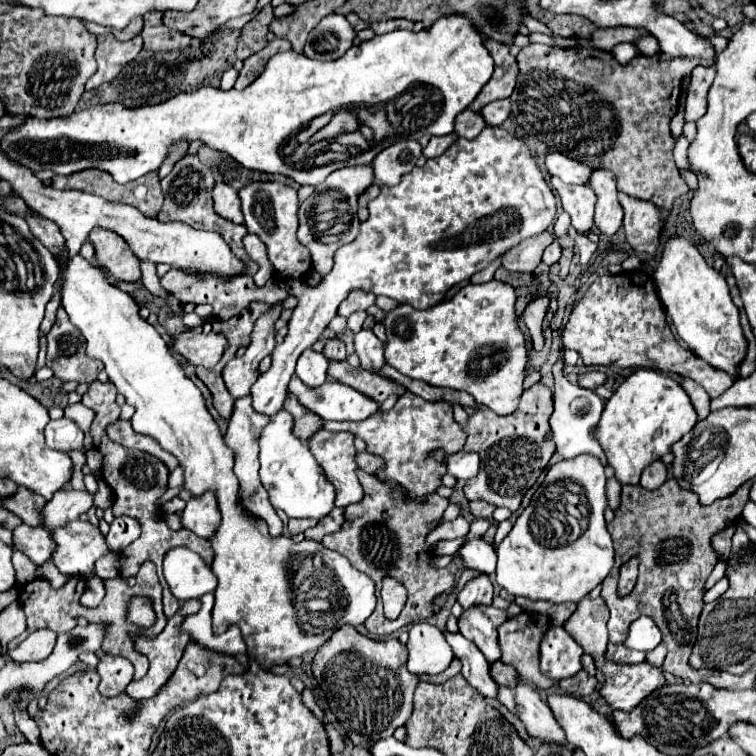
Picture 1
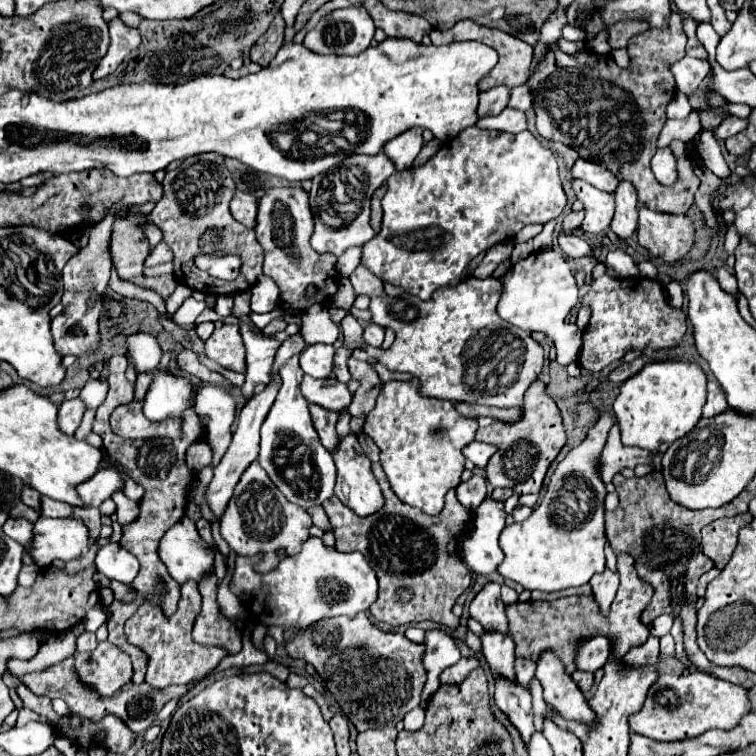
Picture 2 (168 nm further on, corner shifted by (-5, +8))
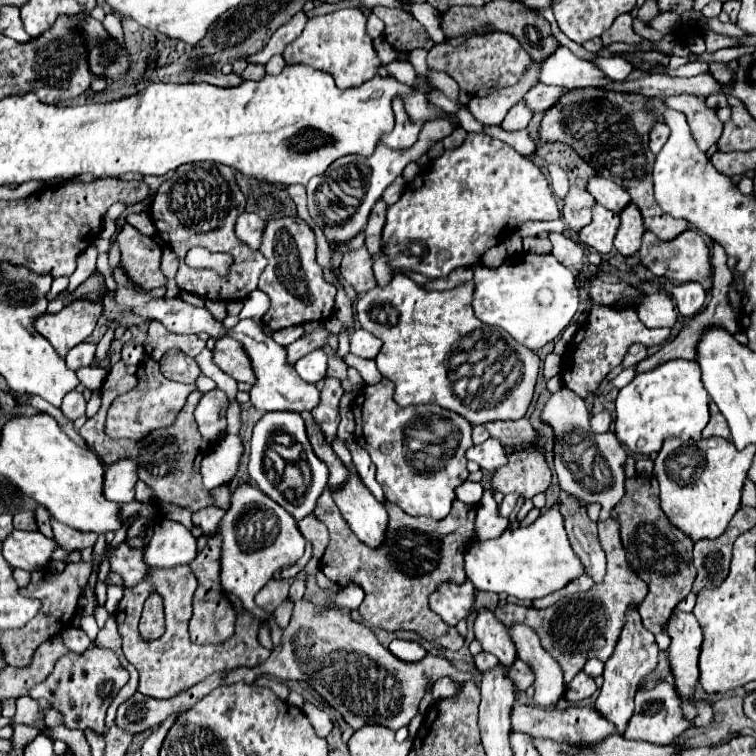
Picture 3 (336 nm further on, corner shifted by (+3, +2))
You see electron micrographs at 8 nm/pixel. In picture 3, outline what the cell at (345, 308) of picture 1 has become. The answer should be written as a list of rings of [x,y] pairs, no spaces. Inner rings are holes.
[[[360,247],[356,251],[348,251],[342,261],[344,279],[356,289],[358,295],[376,287],[376,279],[372,275],[372,257],[368,249]]]

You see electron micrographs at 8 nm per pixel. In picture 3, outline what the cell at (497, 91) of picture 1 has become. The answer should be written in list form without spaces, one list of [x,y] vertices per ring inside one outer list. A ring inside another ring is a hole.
[[[494,31],[490,35],[470,37],[452,55],[450,55],[448,43],[434,45],[428,51],[428,65],[436,71],[444,71],[450,77],[454,77],[460,89],[470,93],[472,97],[482,97],[496,89],[516,85],[516,81],[520,81],[520,77],[524,75],[524,69],[528,69],[530,63],[532,59],[524,51],[524,47],[516,41],[516,37],[512,37],[510,33],[500,33],[500,31]]]

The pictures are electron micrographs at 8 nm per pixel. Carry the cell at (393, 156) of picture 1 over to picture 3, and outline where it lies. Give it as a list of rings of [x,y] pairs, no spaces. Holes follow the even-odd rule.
[[[394,99],[392,109],[394,109],[394,115],[396,115],[396,125],[394,125],[394,129],[390,133],[386,133],[382,137],[382,143],[392,147],[392,149],[408,149],[408,147],[412,147],[416,143],[424,121],[420,121],[420,123],[410,121],[410,117],[408,117],[408,113],[404,109],[404,103],[400,99]]]

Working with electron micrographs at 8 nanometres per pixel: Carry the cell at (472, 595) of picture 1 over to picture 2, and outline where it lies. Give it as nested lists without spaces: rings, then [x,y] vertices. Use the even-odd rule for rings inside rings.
[[[488,581],[470,603],[470,615],[482,623],[484,629],[496,629],[508,633],[508,621],[504,615],[504,603],[500,599],[500,585]]]

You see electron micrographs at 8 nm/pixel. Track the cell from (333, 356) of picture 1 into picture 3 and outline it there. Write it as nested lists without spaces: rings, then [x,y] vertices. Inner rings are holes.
[[[324,379],[324,389],[320,395],[320,403],[316,409],[312,409],[314,421],[320,425],[320,429],[324,431],[324,437],[328,443],[332,443],[336,439],[336,429],[340,423],[340,415],[338,415],[338,403],[342,397],[342,387],[338,379]]]

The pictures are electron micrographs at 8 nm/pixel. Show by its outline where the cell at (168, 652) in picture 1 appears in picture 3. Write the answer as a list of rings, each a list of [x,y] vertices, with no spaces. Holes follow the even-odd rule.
[[[176,565],[176,569],[148,569],[150,573],[134,585],[132,589],[124,589],[124,597],[116,609],[116,623],[122,635],[122,649],[126,659],[138,669],[140,673],[140,687],[138,691],[148,697],[156,699],[170,699],[184,689],[200,683],[208,675],[216,671],[228,671],[236,667],[254,667],[268,659],[270,651],[258,643],[258,629],[262,625],[260,619],[252,617],[246,609],[236,617],[236,631],[232,637],[218,645],[194,645],[190,641],[188,623],[192,617],[192,595],[198,585],[190,565]],[[152,591],[158,591],[164,599],[166,609],[166,633],[156,641],[144,641],[138,631],[138,621],[142,615],[144,601],[150,597]]]

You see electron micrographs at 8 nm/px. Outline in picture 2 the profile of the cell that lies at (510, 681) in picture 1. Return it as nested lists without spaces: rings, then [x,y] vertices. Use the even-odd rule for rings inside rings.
[[[524,657],[516,659],[516,681],[520,685],[528,685],[530,679],[534,677],[534,671],[536,671],[536,663],[532,659],[524,659]]]

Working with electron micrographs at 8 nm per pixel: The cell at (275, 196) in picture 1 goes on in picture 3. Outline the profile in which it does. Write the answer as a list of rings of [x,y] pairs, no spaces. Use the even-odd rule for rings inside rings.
[[[274,219],[268,221],[260,253],[268,259],[266,269],[260,275],[258,289],[270,299],[270,307],[262,317],[262,323],[274,331],[302,325],[306,321],[328,319],[334,313],[336,289],[322,277],[322,267],[316,261],[316,237],[314,231],[300,219]]]

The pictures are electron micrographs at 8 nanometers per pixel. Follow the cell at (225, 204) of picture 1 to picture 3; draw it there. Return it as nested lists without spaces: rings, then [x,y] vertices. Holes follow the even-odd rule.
[[[242,213],[236,221],[236,235],[250,249],[258,249],[260,241],[262,241],[264,225],[266,225],[266,221],[260,219],[256,213]]]

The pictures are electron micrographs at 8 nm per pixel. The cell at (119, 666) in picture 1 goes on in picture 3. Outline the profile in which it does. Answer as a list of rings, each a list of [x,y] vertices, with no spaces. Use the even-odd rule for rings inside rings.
[[[94,645],[80,655],[66,651],[66,655],[56,661],[52,673],[42,683],[36,683],[28,695],[32,699],[46,699],[50,707],[58,709],[62,713],[62,723],[68,729],[92,729],[98,735],[106,735],[106,711],[118,691],[128,683],[128,677],[130,673],[120,665],[114,651]]]

